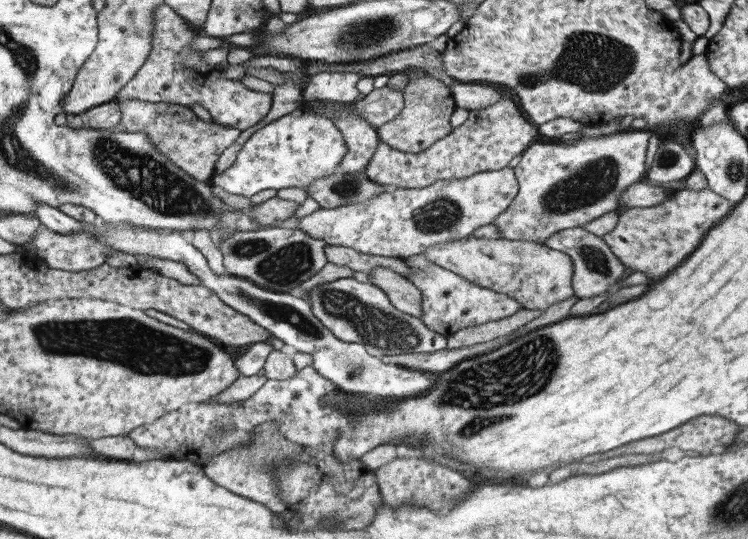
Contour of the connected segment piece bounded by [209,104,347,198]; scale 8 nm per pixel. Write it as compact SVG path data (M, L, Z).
M301 104L297 109L285 114L284 117L275 118L253 132L238 150L236 160L223 172L213 174L209 182L211 185L221 187L226 193L245 198L257 194L261 190L267 190L267 188L277 191L279 188L296 186L303 189L314 180L331 175L346 152L347 147L343 135L337 130L332 120L312 113L307 104Z

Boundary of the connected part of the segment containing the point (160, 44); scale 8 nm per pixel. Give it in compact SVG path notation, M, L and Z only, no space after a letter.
M165 3L154 10L152 47L146 61L139 67L123 89L115 95L115 100L135 99L154 103L171 103L190 106L196 102L211 115L217 125L245 130L261 120L271 104L271 94L248 90L238 80L218 77L221 69L206 65L201 56L203 51L190 49L190 42L200 36L199 31L188 25L181 16Z

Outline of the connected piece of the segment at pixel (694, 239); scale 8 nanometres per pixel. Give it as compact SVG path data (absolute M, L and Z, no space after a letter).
M707 186L701 190L673 190L658 205L623 211L615 228L602 239L624 268L644 272L647 278L659 280L679 266L681 260L699 246L705 232L725 217L732 207L732 203Z

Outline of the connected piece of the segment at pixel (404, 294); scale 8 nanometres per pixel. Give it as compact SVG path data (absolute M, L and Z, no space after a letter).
M376 266L368 272L366 279L383 291L395 310L421 318L421 293L407 278L390 268Z

